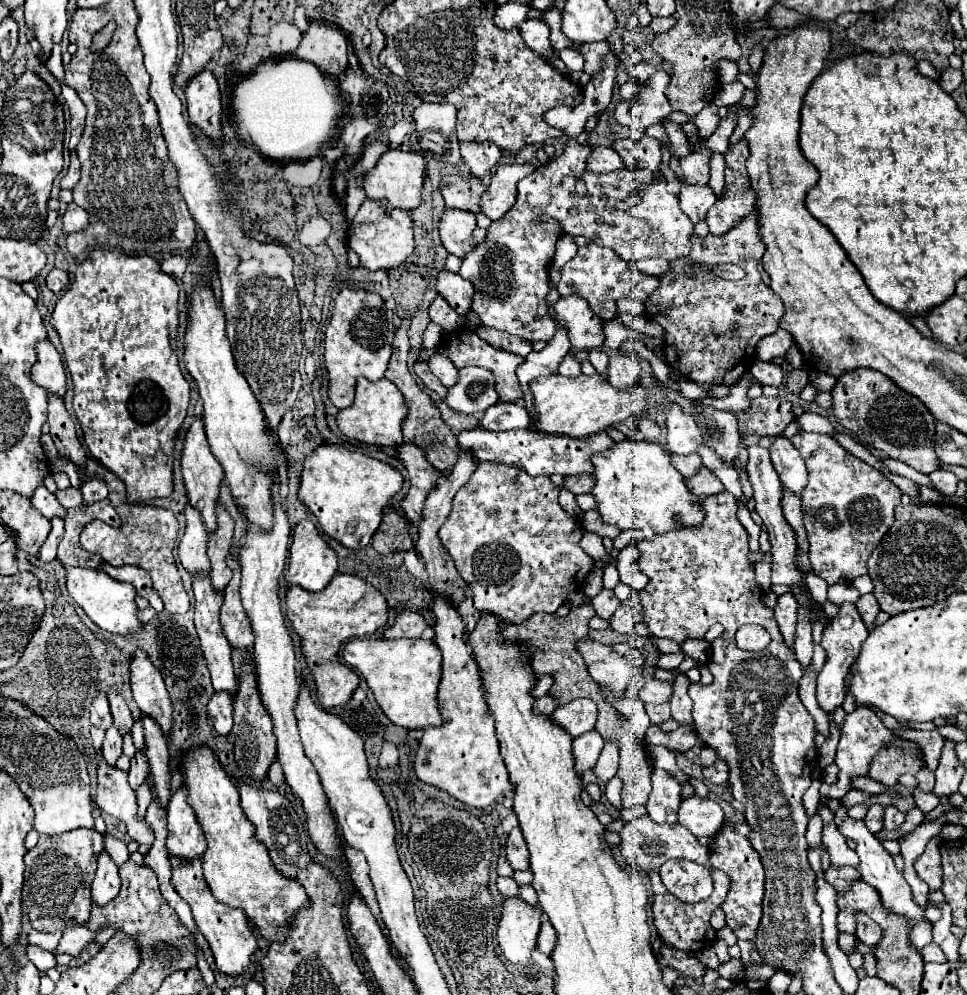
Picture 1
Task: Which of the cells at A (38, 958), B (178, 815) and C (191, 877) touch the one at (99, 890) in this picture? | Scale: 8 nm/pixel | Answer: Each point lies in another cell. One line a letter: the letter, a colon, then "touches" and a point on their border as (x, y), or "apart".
A: apart
B: apart
C: apart

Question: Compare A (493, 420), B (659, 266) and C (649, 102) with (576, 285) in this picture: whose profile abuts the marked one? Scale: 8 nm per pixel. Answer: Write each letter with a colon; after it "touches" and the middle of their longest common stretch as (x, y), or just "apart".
A: apart
B: touches (641, 271)
C: apart

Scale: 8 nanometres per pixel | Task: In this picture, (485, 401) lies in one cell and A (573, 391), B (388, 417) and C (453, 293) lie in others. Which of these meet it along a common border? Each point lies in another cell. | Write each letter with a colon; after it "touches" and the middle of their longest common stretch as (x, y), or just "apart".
A: apart
B: apart
C: apart

